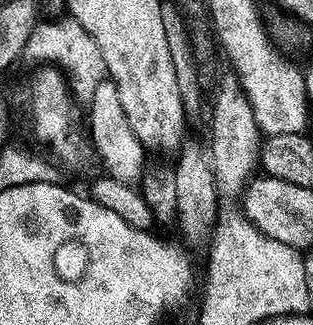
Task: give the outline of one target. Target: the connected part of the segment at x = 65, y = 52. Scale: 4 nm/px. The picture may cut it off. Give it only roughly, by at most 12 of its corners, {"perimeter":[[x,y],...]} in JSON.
{"perimeter":[[71,18],[31,30],[24,59],[56,66],[81,104],[108,77],[95,38]]}

